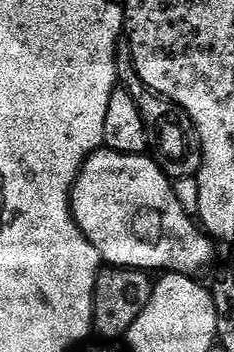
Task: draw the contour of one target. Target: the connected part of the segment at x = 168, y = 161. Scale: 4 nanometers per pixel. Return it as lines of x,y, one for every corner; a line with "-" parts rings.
125,41
117,44
117,82
135,101
143,117
151,157
159,165
166,179
176,181
194,178
201,167
201,143
197,140
197,130
193,128
193,122
187,118
181,108
159,95
154,95
147,85
143,85
137,70
133,68
131,49

